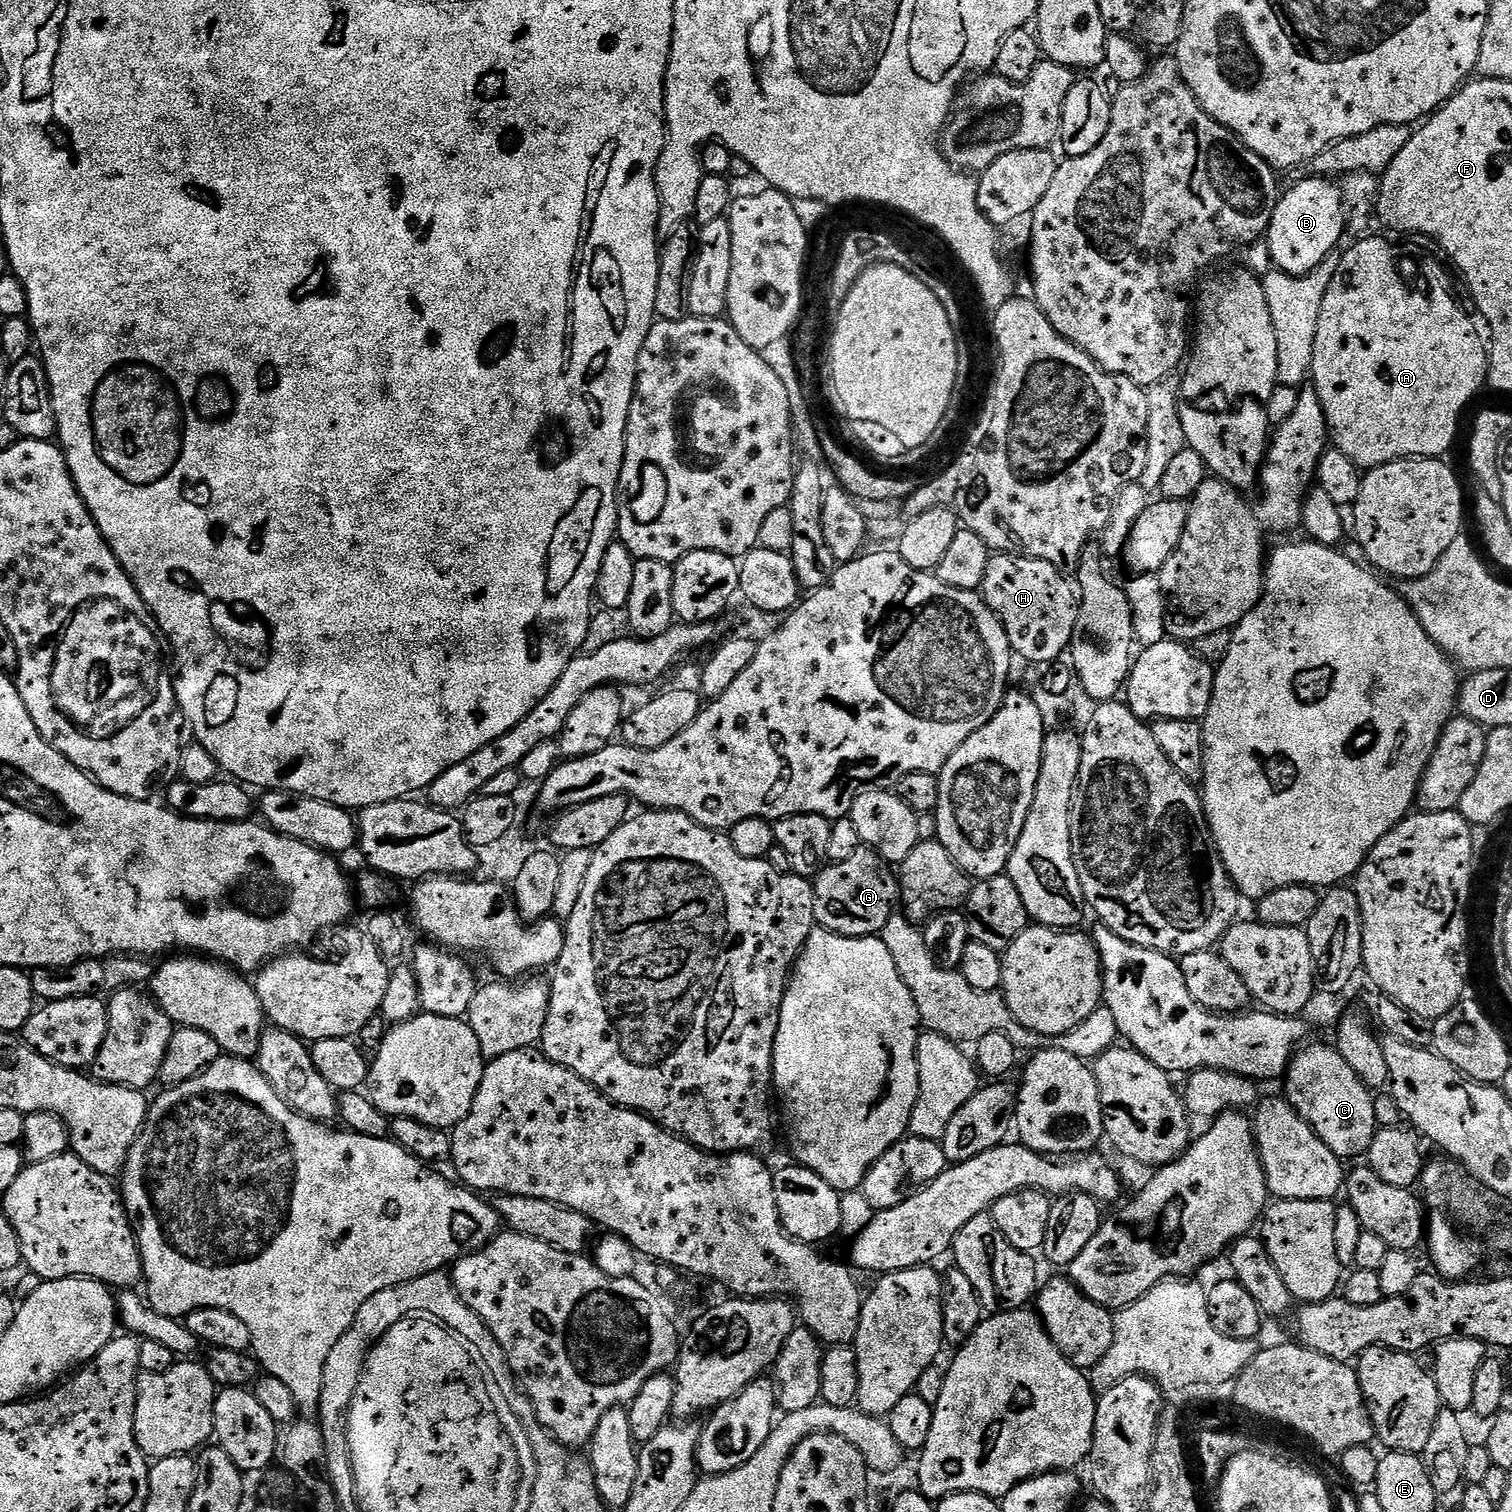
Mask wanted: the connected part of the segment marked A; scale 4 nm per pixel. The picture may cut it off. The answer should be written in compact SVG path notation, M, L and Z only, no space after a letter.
M1372 236L1369 240L1363 239L1357 239L1353 248L1341 255L1338 270L1330 282L1330 290L1326 290L1326 298L1322 298L1322 314L1318 314L1318 338L1314 338L1310 380L1324 407L1331 443L1362 470L1377 468L1395 460L1443 457L1443 452L1450 451L1452 443L1456 440L1456 427L1460 424L1460 415L1463 414L1464 407L1475 398L1480 387L1485 387L1488 379L1489 349L1486 347L1485 337L1484 340L1480 337L1475 319L1471 315L1460 316L1460 312L1456 312L1456 308L1461 304L1459 299L1448 300L1444 292L1420 296L1420 292L1408 292L1408 288L1400 284L1400 276L1396 276L1396 264L1392 264L1392 252L1388 252L1393 243L1391 239L1380 236Z

